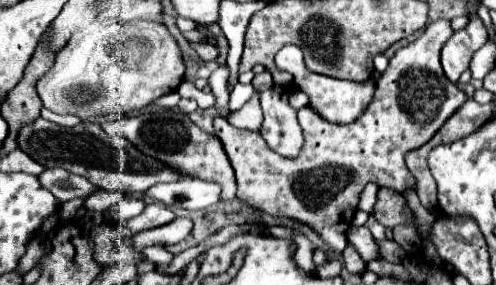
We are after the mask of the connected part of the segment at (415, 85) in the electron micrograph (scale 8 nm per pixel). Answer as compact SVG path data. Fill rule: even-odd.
M435 20L427 26L427 30L413 40L411 44L399 48L395 56L389 60L387 70L383 72L381 80L377 82L375 96L363 116L355 120L355 124L347 126L337 126L325 122L319 114L315 114L311 108L301 108L297 112L299 126L305 136L305 144L295 158L285 158L281 154L275 154L267 144L263 142L261 134L255 130L241 130L229 124L227 118L217 116L213 120L215 134L223 142L223 148L233 164L233 170L237 174L237 194L235 198L269 214L275 218L291 218L297 220L309 228L313 228L321 240L329 246L329 252L339 256L343 246L347 244L347 230L351 226L351 218L357 212L357 202L359 194L365 188L367 182L375 182L377 186L389 186L397 192L403 192L409 186L415 186L415 178L405 166L405 154L413 148L423 146L433 138L433 134L447 122L459 106L467 102L467 94L461 92L461 88L443 74L441 62L439 62L439 50L443 44L449 40L453 34L451 30L451 20Z

